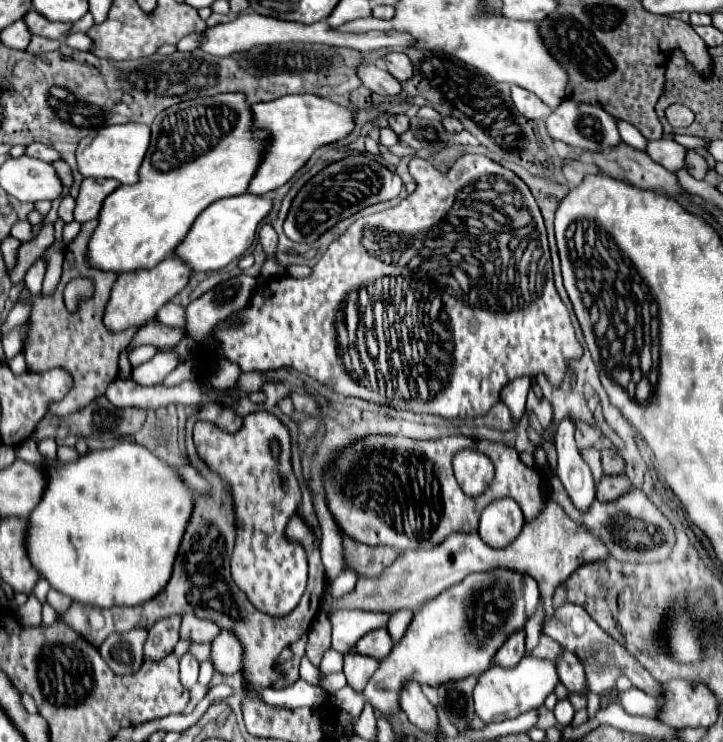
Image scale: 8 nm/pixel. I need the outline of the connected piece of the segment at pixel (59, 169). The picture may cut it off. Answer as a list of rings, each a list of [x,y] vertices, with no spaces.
[[[55,160],[55,162],[51,162],[51,166],[55,168],[55,172],[57,172],[57,176],[61,178],[63,186],[71,188],[71,184],[73,184],[73,176],[71,176],[71,170],[69,170],[69,166],[67,166],[63,160]]]

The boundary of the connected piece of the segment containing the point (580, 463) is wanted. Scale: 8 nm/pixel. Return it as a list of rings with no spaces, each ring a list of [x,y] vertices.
[[[565,416],[555,434],[555,446],[559,454],[559,462],[553,468],[553,474],[563,482],[571,502],[577,510],[587,512],[595,500],[595,482],[589,466],[581,458],[575,444],[575,420]]]

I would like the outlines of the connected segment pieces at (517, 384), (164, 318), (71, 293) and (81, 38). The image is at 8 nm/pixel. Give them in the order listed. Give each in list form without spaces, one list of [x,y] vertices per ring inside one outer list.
[[[519,378],[519,380],[513,380],[501,391],[500,401],[507,404],[513,420],[521,420],[525,414],[525,400],[527,400],[529,386],[531,386],[529,378]]]
[[[167,302],[163,306],[163,310],[159,310],[157,320],[169,328],[179,328],[183,332],[183,336],[189,336],[187,330],[187,316],[185,316],[185,306],[175,304],[175,302]]]
[[[77,278],[73,282],[67,284],[65,288],[65,300],[67,300],[67,308],[69,310],[75,310],[77,308],[77,302],[81,298],[87,298],[89,294],[93,294],[93,284],[85,278]]]
[[[71,34],[67,40],[65,40],[67,46],[71,48],[77,48],[77,50],[91,50],[91,40],[87,34]]]

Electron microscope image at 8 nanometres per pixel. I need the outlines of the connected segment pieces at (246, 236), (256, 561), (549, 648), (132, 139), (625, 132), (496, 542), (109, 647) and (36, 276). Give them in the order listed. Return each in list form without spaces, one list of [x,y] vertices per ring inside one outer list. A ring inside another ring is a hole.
[[[239,194],[233,198],[223,198],[221,202],[213,202],[209,210],[203,210],[197,216],[197,222],[193,222],[187,238],[181,240],[181,244],[173,254],[181,258],[189,268],[193,268],[191,272],[219,270],[245,254],[245,250],[255,240],[257,224],[267,216],[269,210],[271,210],[271,200],[253,194]]]
[[[253,412],[245,416],[243,426],[239,432],[229,434],[219,430],[211,422],[197,420],[193,430],[193,440],[197,454],[201,460],[205,458],[205,464],[227,484],[231,498],[233,498],[233,510],[235,510],[235,524],[237,524],[237,542],[235,552],[231,558],[231,574],[237,586],[249,596],[249,600],[263,612],[271,616],[285,616],[299,603],[305,592],[308,580],[308,561],[304,548],[285,538],[285,526],[293,514],[297,514],[297,506],[301,502],[301,488],[297,484],[297,478],[293,474],[291,466],[291,434],[289,428],[271,412]],[[277,438],[283,446],[281,460],[275,460],[269,450],[269,440]]]
[[[541,632],[539,644],[537,644],[537,648],[533,650],[533,656],[537,656],[537,658],[543,658],[543,660],[549,660],[549,662],[557,664],[557,660],[559,660],[561,652],[563,652],[561,644],[557,644],[555,640],[547,638],[547,636],[545,636],[545,632]]]
[[[119,124],[105,126],[97,134],[87,136],[77,146],[77,168],[85,178],[113,178],[121,184],[135,184],[137,170],[149,148],[151,130],[145,124]]]
[[[617,120],[617,128],[619,128],[621,138],[623,138],[629,146],[639,148],[639,150],[645,150],[645,142],[647,142],[647,140],[641,136],[641,132],[639,132],[637,128],[633,128],[631,124],[627,124],[627,122],[623,122],[623,120]]]
[[[499,498],[491,502],[479,522],[479,536],[491,548],[505,548],[521,532],[525,520],[519,504],[513,498]]]
[[[135,628],[125,634],[111,634],[99,648],[101,658],[109,664],[109,668],[113,668],[115,674],[135,674],[143,664],[145,638],[145,628]]]
[[[37,260],[37,262],[29,268],[29,272],[27,272],[27,276],[25,276],[25,286],[31,290],[33,296],[41,292],[43,274],[45,274],[45,260]]]

